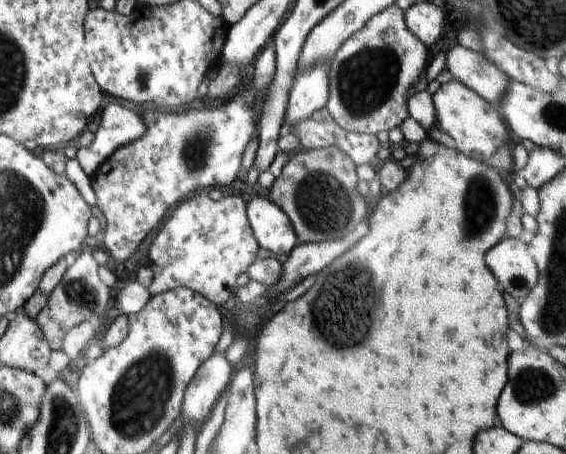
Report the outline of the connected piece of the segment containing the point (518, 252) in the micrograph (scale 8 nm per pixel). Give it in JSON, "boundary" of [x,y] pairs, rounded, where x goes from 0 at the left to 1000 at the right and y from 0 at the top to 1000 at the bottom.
{"boundary":[[[894,520],[857,562],[857,579],[885,639],[910,659],[931,654],[949,623],[951,588],[926,524]]]}

